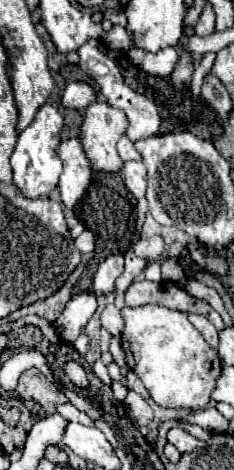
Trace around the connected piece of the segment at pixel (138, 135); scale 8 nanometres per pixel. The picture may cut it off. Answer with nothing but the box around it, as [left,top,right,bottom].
[79,39,161,141]

